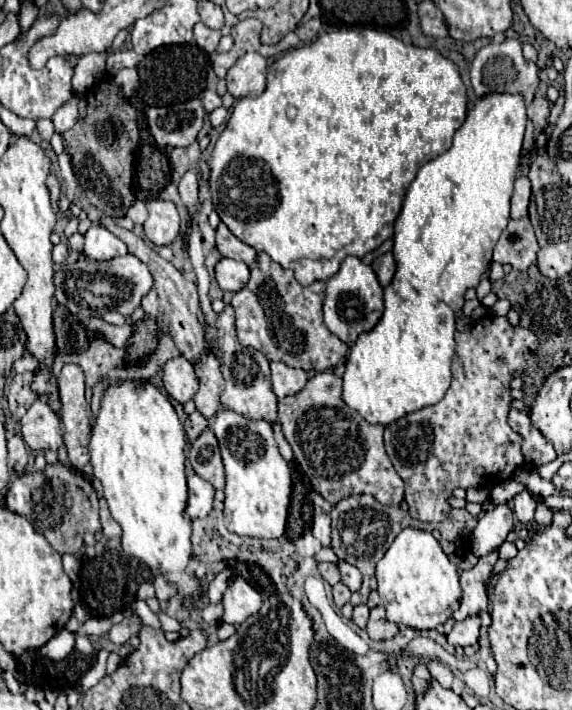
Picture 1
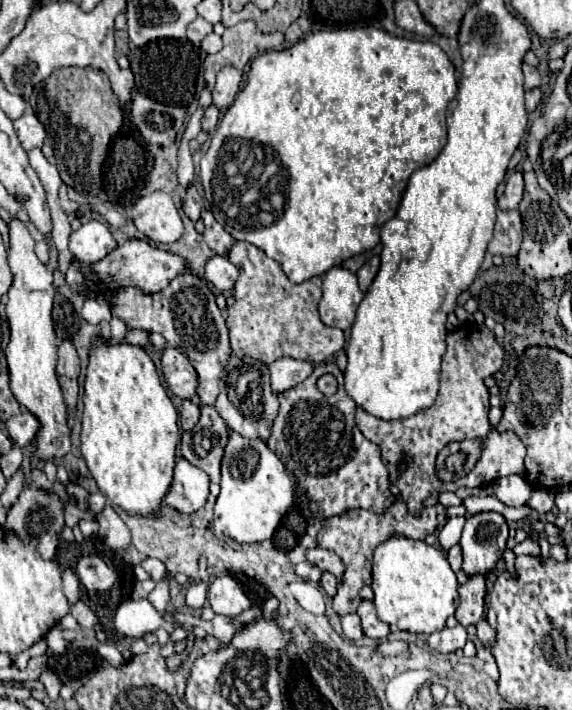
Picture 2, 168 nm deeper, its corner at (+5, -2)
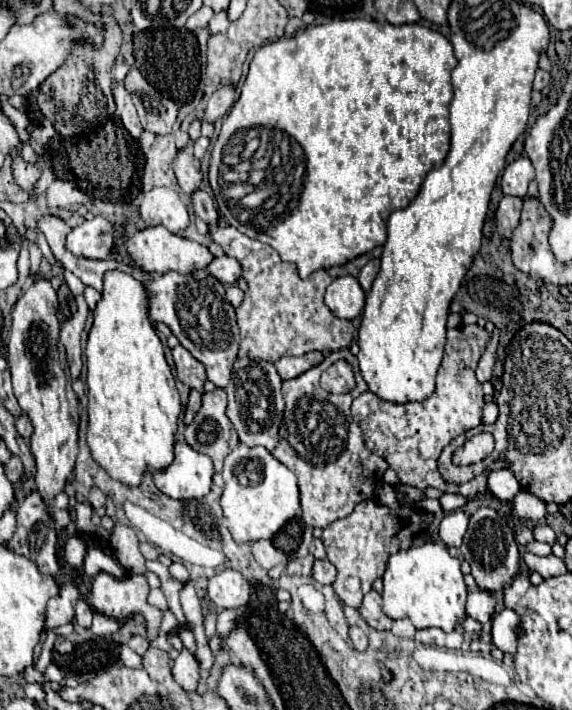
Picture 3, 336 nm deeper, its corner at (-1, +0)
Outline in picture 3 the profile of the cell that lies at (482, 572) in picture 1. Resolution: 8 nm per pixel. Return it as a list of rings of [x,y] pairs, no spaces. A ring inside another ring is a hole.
[[[476,593],[476,595],[468,595],[468,605],[466,611],[470,617],[478,619],[478,621],[486,621],[486,617],[490,617],[492,605],[496,605],[494,597],[490,593]],[[486,615],[486,617],[484,617]]]

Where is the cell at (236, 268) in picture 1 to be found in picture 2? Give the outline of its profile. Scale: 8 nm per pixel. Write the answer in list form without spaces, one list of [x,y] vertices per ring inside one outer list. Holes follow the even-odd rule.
[[[214,255],[206,263],[206,279],[220,291],[220,293],[230,293],[236,279],[238,279],[238,267],[232,265],[226,257]]]

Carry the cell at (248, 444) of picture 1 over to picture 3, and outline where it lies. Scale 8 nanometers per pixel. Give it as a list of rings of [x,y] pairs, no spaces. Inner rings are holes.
[[[240,443],[224,461],[224,493],[220,499],[222,511],[224,511],[224,519],[226,519],[226,527],[232,533],[236,543],[252,543],[258,539],[272,539],[276,535],[276,531],[288,523],[290,519],[294,519],[300,513],[300,497],[298,497],[298,483],[296,483],[296,475],[286,469],[286,465],[282,465],[280,461],[276,461],[264,447],[246,447],[244,443]]]

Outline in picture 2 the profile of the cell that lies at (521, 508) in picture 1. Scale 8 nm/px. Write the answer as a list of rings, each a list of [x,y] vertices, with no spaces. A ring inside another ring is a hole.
[[[520,475],[500,477],[494,481],[492,489],[494,489],[494,495],[508,507],[522,507],[528,503],[532,495],[532,485]]]

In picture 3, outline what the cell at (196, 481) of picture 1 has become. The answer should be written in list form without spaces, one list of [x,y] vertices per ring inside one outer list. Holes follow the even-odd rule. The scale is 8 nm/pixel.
[[[176,441],[174,461],[166,469],[158,469],[158,473],[152,473],[156,487],[162,493],[170,495],[172,499],[202,499],[210,491],[212,475],[214,475],[214,467],[210,457],[206,457],[206,453],[194,451],[186,441]]]

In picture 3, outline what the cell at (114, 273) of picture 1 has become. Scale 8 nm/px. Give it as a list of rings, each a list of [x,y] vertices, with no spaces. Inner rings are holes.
[[[148,227],[144,231],[138,231],[136,235],[128,237],[126,241],[126,251],[132,255],[138,267],[146,269],[148,273],[168,273],[168,271],[178,271],[178,273],[192,273],[198,269],[206,269],[208,263],[214,259],[208,247],[190,241],[186,237],[180,237],[176,233],[170,233],[166,227]]]

